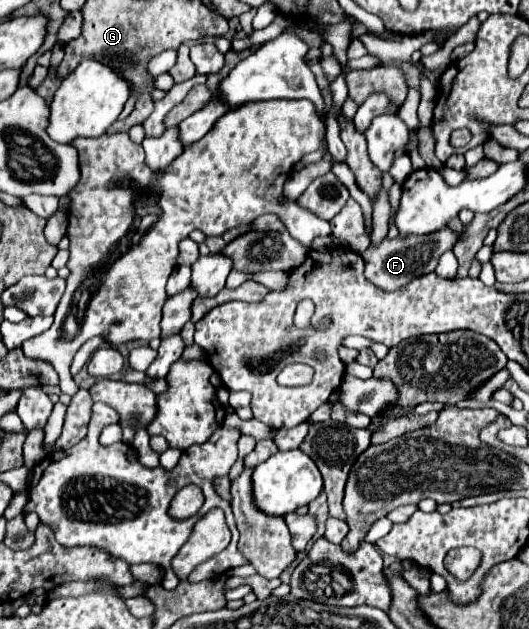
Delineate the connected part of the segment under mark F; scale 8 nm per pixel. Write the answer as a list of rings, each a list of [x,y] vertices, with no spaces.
[[[443,228],[441,232],[433,232],[429,236],[409,236],[409,240],[383,240],[377,248],[369,248],[363,252],[365,260],[365,278],[375,284],[381,290],[399,290],[407,286],[411,280],[425,276],[435,270],[439,256],[445,250],[451,250],[457,242],[457,234],[449,228]]]

